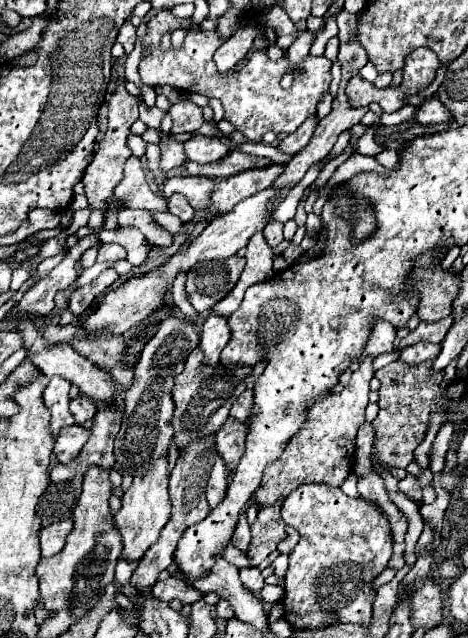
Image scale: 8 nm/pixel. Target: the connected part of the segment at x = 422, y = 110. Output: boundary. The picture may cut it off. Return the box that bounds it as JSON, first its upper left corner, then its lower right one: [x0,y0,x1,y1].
[415,98,449,126]

